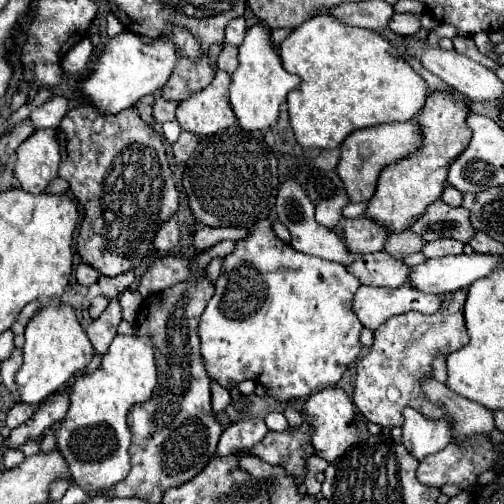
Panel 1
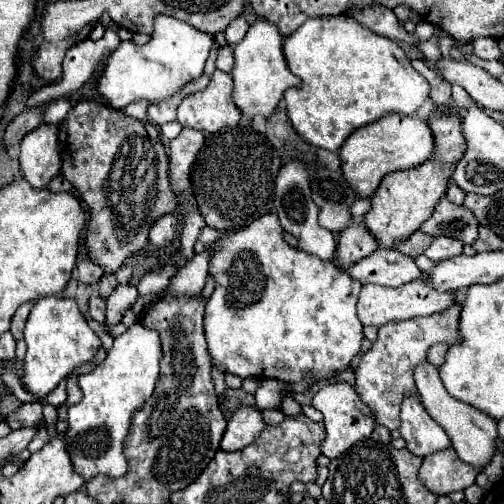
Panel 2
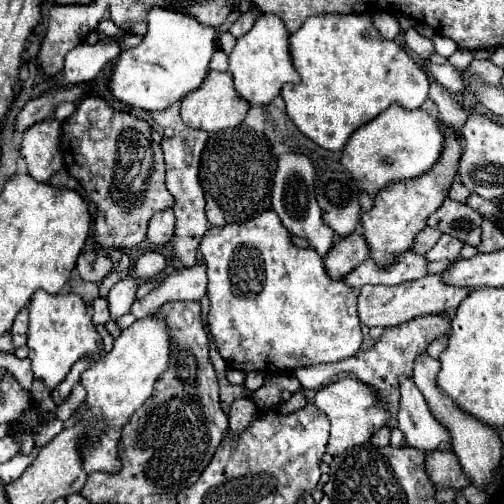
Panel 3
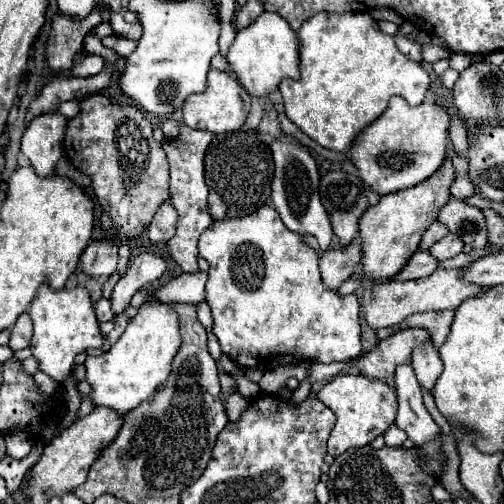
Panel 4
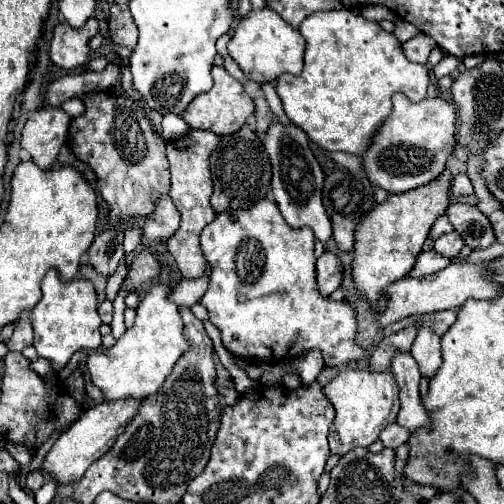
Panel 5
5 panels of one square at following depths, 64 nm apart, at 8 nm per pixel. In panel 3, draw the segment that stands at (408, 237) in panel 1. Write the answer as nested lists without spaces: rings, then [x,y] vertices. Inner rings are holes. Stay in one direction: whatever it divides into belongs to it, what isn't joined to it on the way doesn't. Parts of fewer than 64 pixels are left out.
[[[426,226],[426,228],[416,236],[416,242],[414,242],[412,250],[414,250],[414,252],[420,252],[420,254],[426,254],[426,252],[440,240],[440,236],[442,236],[442,232],[440,232],[438,228]]]

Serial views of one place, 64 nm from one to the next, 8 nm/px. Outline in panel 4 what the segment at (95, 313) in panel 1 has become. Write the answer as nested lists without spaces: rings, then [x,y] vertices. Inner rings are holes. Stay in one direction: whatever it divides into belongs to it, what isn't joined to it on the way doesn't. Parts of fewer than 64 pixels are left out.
[[[102,298],[102,300],[96,302],[96,316],[98,316],[100,322],[108,322],[108,320],[114,318],[114,312],[112,312],[112,304],[110,304],[110,300]]]

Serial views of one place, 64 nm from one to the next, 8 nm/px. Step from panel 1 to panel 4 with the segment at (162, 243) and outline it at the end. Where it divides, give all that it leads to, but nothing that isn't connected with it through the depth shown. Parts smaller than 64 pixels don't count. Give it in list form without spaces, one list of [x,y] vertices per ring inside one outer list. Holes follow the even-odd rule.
[[[164,202],[158,208],[150,226],[146,228],[146,234],[152,242],[168,242],[176,232],[176,224],[178,224],[178,216],[174,206],[170,202]]]

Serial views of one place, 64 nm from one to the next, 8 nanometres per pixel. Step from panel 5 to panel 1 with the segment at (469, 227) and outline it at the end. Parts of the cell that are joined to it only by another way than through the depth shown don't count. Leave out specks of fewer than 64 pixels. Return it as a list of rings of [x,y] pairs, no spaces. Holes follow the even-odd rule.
[[[442,198],[432,202],[422,220],[416,220],[416,224],[410,230],[422,236],[426,242],[438,238],[454,238],[460,242],[468,242],[476,234],[470,222],[470,212],[462,206],[448,206]]]

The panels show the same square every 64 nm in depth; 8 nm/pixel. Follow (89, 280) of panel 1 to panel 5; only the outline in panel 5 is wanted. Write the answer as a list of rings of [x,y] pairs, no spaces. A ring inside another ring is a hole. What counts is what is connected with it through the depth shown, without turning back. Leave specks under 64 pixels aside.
[[[104,230],[102,234],[96,236],[96,240],[92,242],[88,254],[90,254],[90,264],[104,276],[110,276],[118,264],[124,258],[124,232],[122,230]]]

